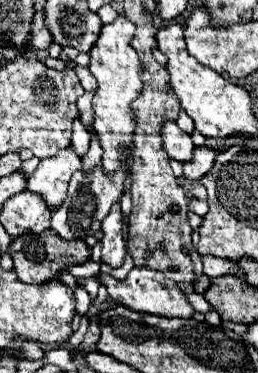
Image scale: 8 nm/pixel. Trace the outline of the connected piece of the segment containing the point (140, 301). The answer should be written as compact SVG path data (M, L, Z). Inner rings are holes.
M132 268L126 280L118 282L110 274L100 274L102 284L108 288L108 294L112 300L118 300L122 306L134 310L134 312L144 312L144 314L156 314L162 318L192 318L194 308L188 304L184 292L176 286L176 282L168 280L162 272L150 270L150 268Z

